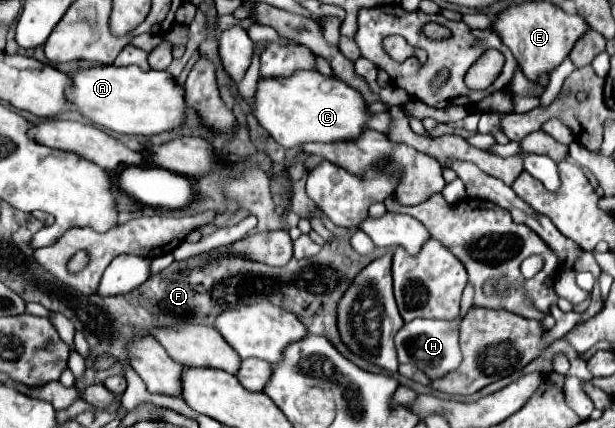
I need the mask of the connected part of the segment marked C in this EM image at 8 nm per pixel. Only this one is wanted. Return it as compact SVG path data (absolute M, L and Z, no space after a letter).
M314 70L294 72L294 76L286 78L260 78L252 96L252 114L284 148L302 146L306 142L354 140L366 128L370 116L358 90L338 78L328 78Z

